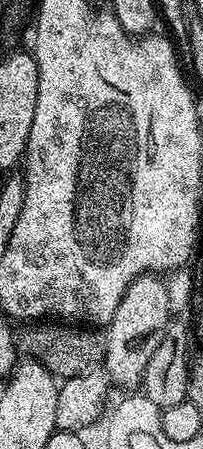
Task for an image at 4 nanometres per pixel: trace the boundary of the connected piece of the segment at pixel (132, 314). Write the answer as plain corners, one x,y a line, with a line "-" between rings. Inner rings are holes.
158,274
140,275
131,282
125,297
121,297
121,305
117,305
117,313
113,313
111,322
105,327
106,355
102,366
114,386
116,383
119,387
138,388
142,384
145,365
149,365
149,357
153,357
167,331
170,311
167,285

